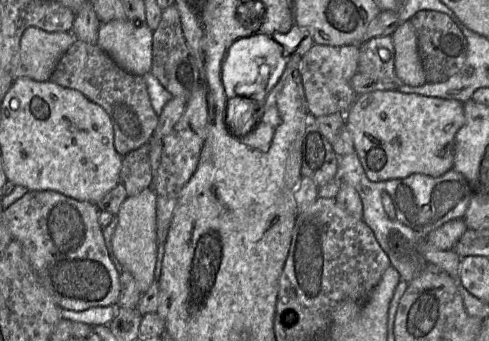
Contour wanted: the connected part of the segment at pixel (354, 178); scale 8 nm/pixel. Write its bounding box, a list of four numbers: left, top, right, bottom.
[338,152,471,283]

